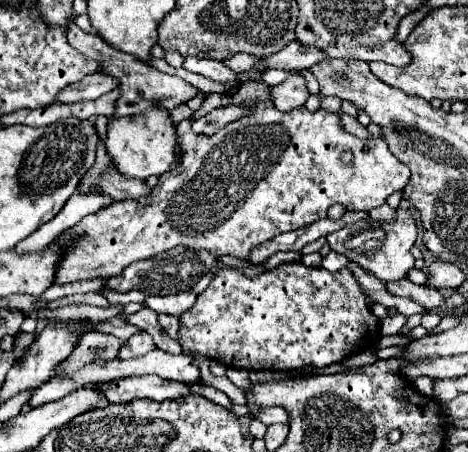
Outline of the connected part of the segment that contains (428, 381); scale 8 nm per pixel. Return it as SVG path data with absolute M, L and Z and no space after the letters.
M418 376L418 378L414 380L416 390L422 392L424 396L432 396L432 392L434 392L434 384L436 384L436 378L432 378L432 376Z

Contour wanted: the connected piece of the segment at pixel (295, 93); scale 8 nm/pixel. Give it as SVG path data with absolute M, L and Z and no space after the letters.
M292 74L282 84L278 84L278 86L272 88L274 106L280 112L292 112L292 110L304 106L304 102L308 100L308 96L310 96L310 90L306 86L304 74Z

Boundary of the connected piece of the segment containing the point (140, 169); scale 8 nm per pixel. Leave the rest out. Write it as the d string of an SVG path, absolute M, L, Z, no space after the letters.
M154 108L150 112L142 112L142 114L134 114L134 116L124 116L124 118L112 118L108 122L108 136L106 136L106 152L116 168L116 172L120 172L122 176L128 178L140 178L146 180L148 176L156 174L164 174L168 170L172 170L172 164L176 168L176 164L180 162L180 150L176 144L176 130L172 128L172 120L170 120L170 112L162 110L162 108Z

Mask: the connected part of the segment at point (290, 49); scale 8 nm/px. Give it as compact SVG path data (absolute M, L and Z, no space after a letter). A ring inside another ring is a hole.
M294 40L284 50L280 50L276 56L266 58L266 68L280 68L280 70L308 70L310 66L322 62L326 56L320 52L320 48L304 48L304 44L298 44Z

